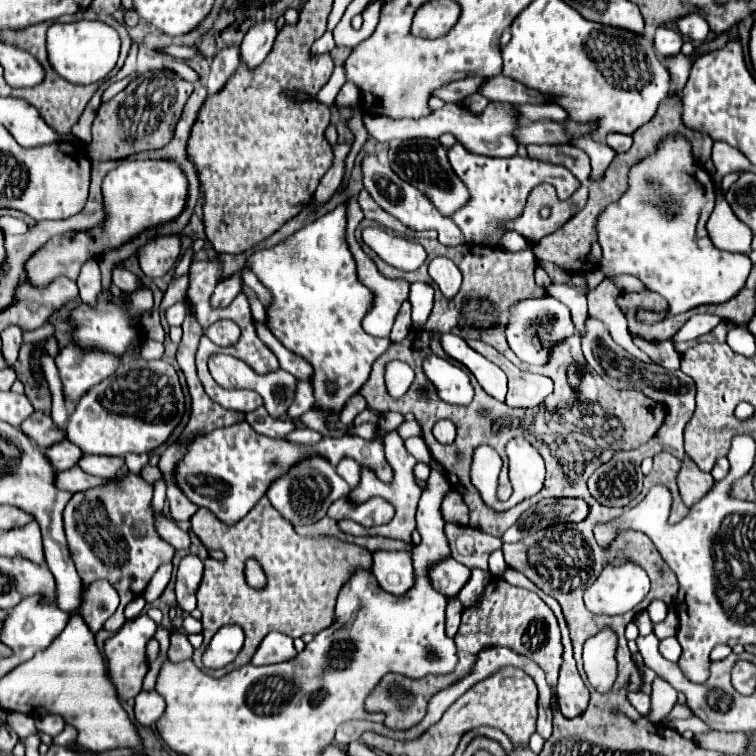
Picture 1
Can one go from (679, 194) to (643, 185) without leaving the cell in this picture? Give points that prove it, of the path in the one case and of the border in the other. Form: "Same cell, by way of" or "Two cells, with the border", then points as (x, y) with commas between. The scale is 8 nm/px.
Same cell, by way of (661, 191)

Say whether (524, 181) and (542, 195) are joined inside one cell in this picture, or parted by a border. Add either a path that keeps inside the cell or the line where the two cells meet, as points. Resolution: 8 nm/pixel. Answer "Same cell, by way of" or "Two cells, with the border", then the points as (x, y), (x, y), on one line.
Two cells, with the border (504, 224), (506, 221), (521, 215), (530, 191), (539, 184), (554, 186), (557, 196), (561, 200), (569, 199), (577, 190), (580, 190), (581, 184)

